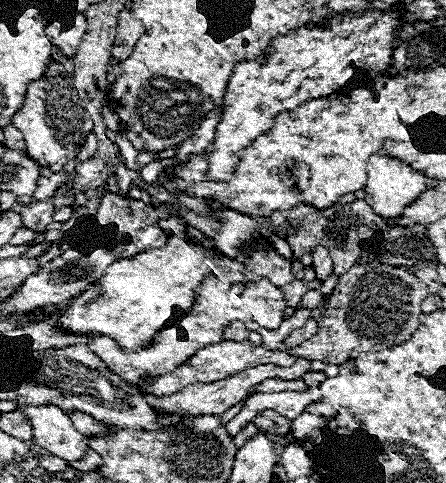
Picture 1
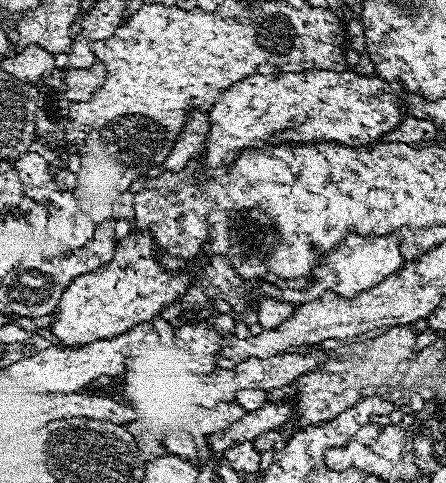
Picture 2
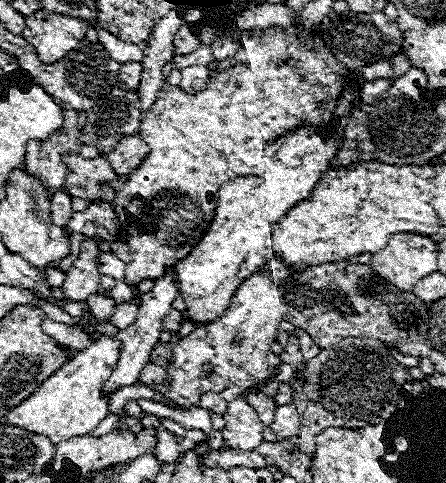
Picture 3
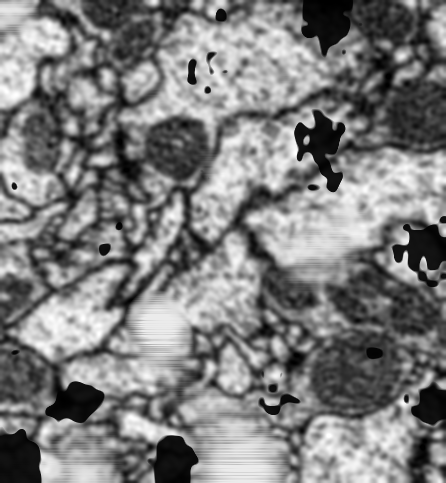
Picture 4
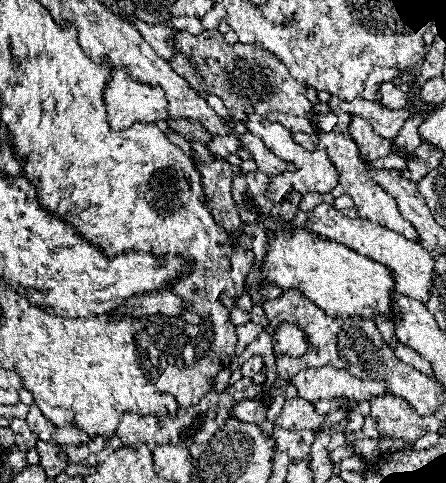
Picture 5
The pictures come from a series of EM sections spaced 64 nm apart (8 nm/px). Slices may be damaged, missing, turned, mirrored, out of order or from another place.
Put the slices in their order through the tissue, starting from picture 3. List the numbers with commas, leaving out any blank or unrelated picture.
3, 4, 1, 5, 2

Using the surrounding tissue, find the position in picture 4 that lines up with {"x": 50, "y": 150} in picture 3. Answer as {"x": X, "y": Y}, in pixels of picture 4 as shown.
{"x": 62, "y": 86}

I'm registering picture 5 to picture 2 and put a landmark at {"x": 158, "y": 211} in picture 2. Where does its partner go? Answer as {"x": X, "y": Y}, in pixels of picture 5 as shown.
{"x": 207, "y": 287}

